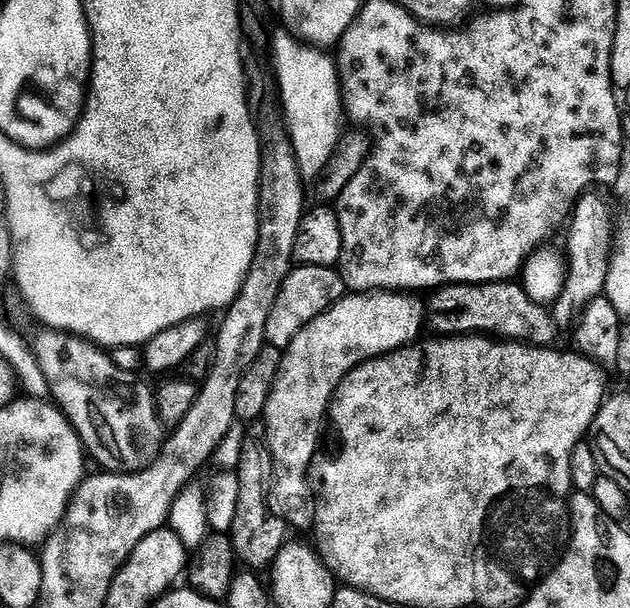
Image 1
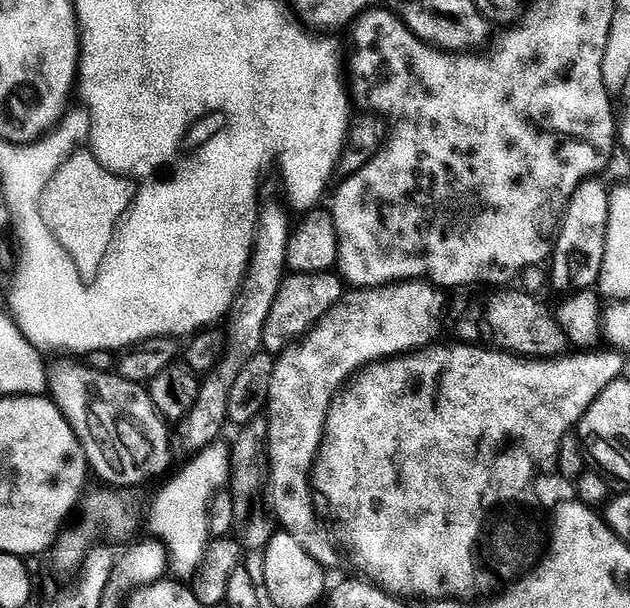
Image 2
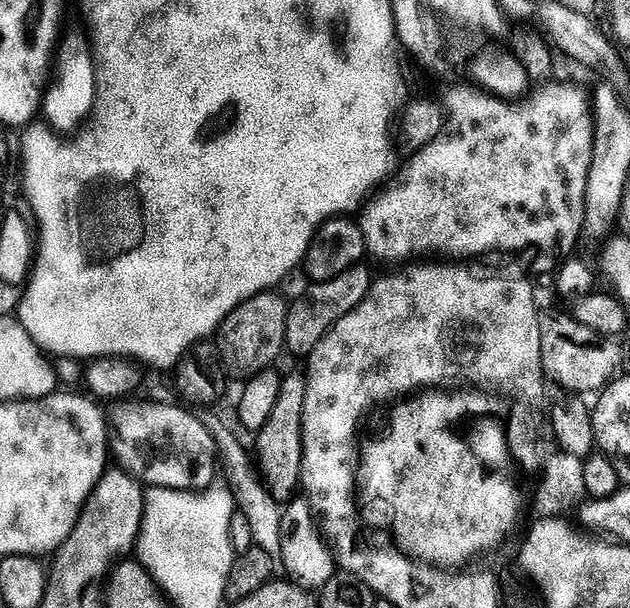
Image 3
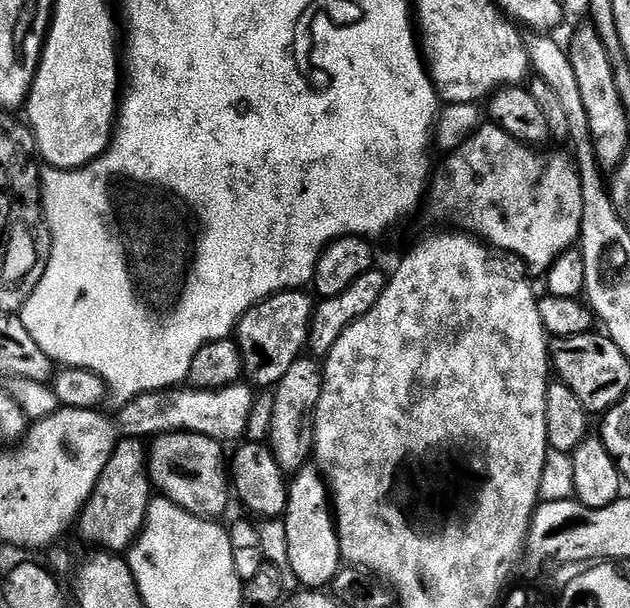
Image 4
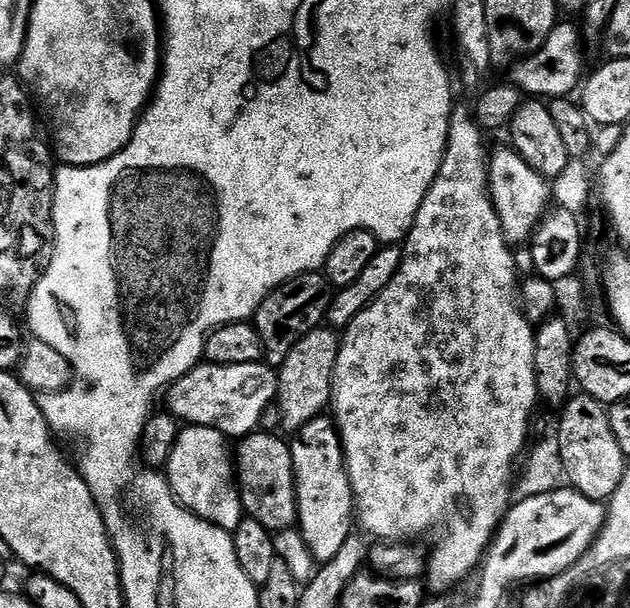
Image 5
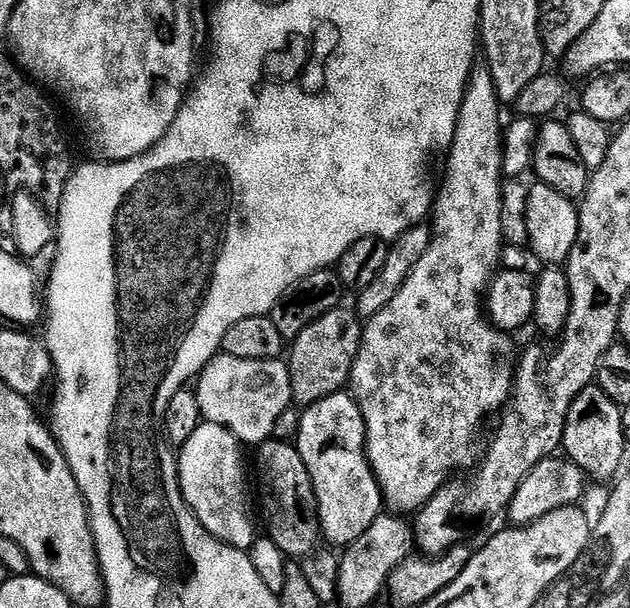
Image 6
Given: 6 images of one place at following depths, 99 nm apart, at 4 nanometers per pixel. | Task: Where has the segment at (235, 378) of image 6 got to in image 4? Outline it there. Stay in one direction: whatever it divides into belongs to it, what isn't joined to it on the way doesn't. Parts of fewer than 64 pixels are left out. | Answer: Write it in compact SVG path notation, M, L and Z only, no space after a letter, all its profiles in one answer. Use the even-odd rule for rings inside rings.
M237 382L227 384L224 388L180 387L184 386L156 388L153 392L142 392L133 400L127 401L121 407L124 409L120 412L120 418L118 417L119 431L124 436L137 437L140 431L203 430L225 441L226 439L239 441L245 435L243 432L247 430L248 423L252 420L252 407L256 404L251 383Z

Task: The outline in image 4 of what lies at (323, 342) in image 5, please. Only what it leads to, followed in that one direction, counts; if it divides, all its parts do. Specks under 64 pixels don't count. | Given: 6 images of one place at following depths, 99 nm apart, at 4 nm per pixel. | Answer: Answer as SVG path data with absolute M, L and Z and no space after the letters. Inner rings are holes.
M308 354L301 355L274 388L276 397L272 400L272 429L269 430L267 439L272 452L288 474L295 474L305 467L309 461L308 454L310 456L314 450L314 417L318 398L322 394L324 369L319 359L316 361L311 358L316 359Z

